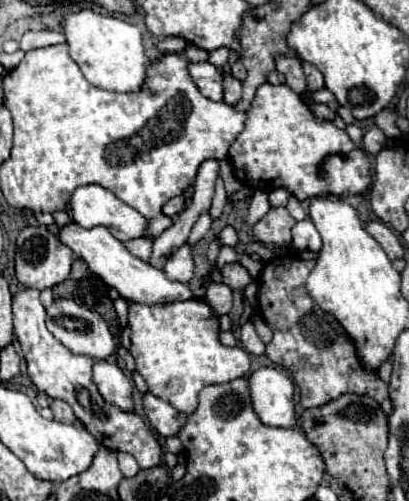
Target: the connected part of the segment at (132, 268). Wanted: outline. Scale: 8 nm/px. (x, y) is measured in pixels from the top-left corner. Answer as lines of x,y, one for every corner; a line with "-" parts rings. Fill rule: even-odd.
70,223
60,231
58,237
60,237
60,241
64,245
68,245
76,253
76,257
80,257
80,259
84,259
88,263
88,269
92,273
96,273
106,285
114,287
126,301
144,303
144,305
162,305
162,303
192,299
192,291
190,291
188,283
170,281
162,269
156,269
150,263
146,263
146,261
138,259
136,255
132,255
124,247
124,243
118,241
108,231
108,227
84,229
84,227
76,225
76,223

